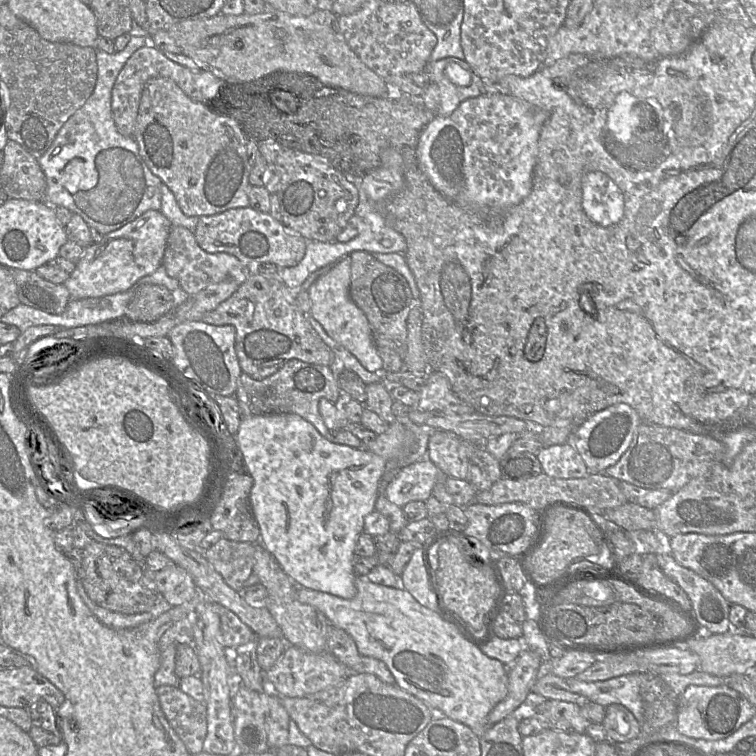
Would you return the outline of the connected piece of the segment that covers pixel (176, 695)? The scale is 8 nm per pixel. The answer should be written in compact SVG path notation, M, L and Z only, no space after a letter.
M178 686L156 688L160 707L190 755L199 754L207 734L207 708Z

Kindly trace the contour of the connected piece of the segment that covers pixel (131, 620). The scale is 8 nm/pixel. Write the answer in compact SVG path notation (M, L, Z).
M77 576L76 588L81 599L83 600L85 605L89 608L89 610L95 615L95 617L102 624L114 630L126 630L135 628L141 624L144 624L157 618L160 614L172 608L164 601L164 598L162 596L161 605L158 605L157 607L148 612L133 615L124 615L109 611L94 603L86 593L84 586L82 584L82 580L79 578L79 576Z

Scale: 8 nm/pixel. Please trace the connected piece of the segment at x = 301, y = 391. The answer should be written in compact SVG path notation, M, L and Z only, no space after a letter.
M300 360L286 362L276 373L262 380L255 380L242 372L238 379L235 397L242 417L253 417L269 414L297 414L310 422L327 440L330 430L325 426L319 413L319 402L327 399L333 404L340 398L338 369Z

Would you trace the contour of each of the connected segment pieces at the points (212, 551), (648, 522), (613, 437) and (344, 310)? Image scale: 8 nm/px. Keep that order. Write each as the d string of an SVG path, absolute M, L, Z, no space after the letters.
M221 538L204 552L208 562L234 591L241 591L252 573L255 545Z
M629 501L621 506L606 509L602 514L627 532L656 529L654 510Z
M617 403L600 410L578 424L567 443L574 446L589 473L602 473L614 465L628 449L636 428L642 420L635 409L626 403Z
M350 255L340 259L308 288L311 301L310 315L323 327L336 342L353 354L360 364L370 372L383 373L383 362L378 354L369 322L349 295L351 276Z

